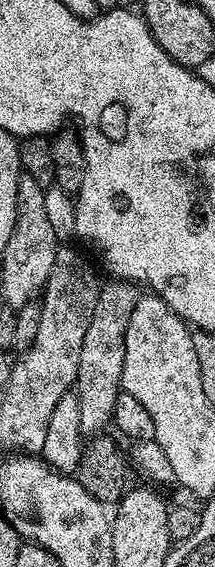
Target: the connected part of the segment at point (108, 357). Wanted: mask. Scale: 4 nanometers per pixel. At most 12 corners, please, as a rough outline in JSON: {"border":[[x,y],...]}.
{"border":[[110,280],[80,344],[83,435],[114,421],[140,290]]}

